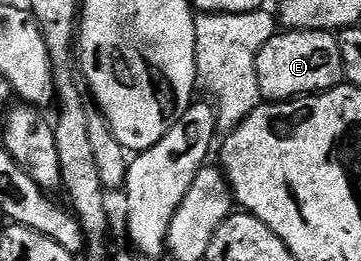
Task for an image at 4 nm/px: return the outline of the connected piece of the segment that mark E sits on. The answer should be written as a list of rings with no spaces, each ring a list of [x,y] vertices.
[[[326,30],[276,32],[261,48],[256,59],[256,72],[262,97],[272,102],[322,94],[344,81],[339,39]]]

